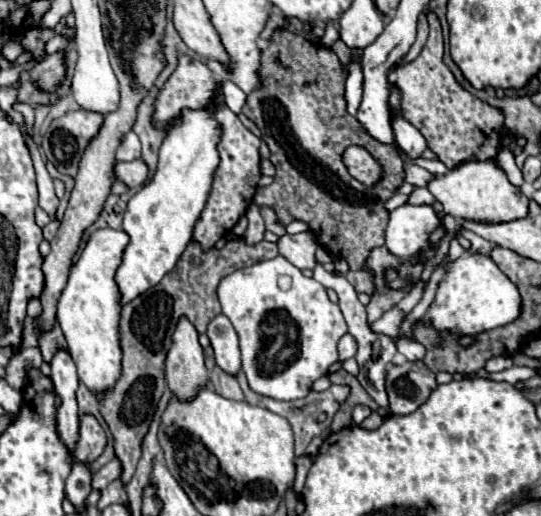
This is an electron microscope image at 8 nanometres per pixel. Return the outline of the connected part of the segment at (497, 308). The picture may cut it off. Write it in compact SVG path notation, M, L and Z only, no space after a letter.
M467 252L467 256L461 256L457 260L443 256L439 266L445 268L445 278L439 282L435 300L421 318L421 322L433 328L437 334L445 330L453 332L455 336L481 334L505 326L519 316L519 290L489 256L477 252Z

